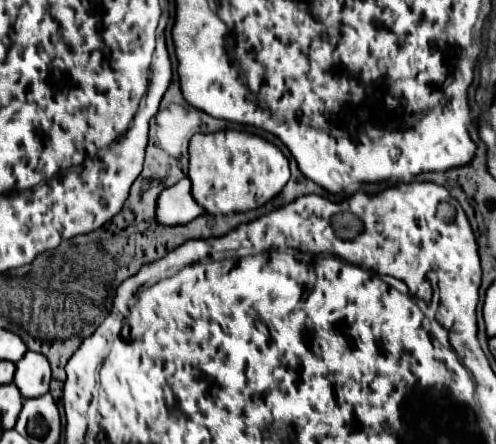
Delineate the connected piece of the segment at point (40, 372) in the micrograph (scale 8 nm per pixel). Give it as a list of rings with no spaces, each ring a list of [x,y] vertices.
[[[26,352],[16,362],[16,372],[14,372],[12,384],[16,384],[22,398],[34,398],[34,396],[46,394],[48,384],[50,384],[48,360],[38,352]]]

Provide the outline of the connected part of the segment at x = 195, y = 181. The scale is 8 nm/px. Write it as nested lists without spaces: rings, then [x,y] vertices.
[[[220,130],[214,134],[196,134],[190,140],[192,196],[210,214],[228,214],[254,210],[274,198],[290,180],[286,156],[258,134],[246,130]]]

